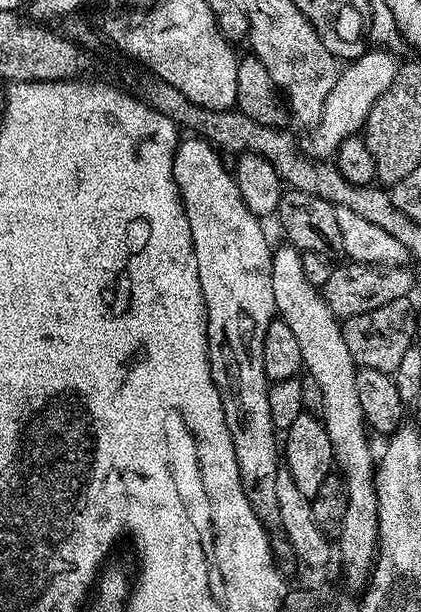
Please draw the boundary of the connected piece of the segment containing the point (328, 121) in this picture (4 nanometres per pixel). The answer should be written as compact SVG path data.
M377 46L374 52L373 49L367 50L358 60L346 63L338 71L335 86L331 86L331 94L327 94L327 102L323 102L323 114L308 129L309 137L303 140L304 155L332 157L347 137L358 135L364 129L371 106L383 94L383 90L391 86L399 67L399 60L381 48L384 47Z

